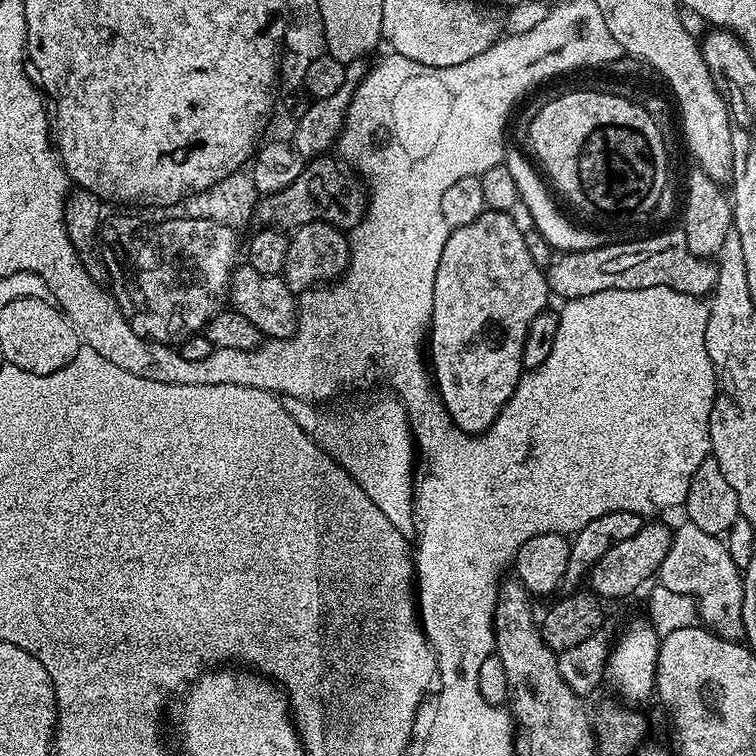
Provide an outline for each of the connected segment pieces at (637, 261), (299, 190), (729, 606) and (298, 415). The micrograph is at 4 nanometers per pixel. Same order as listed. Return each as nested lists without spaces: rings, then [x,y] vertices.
[[[676,228],[634,242],[612,242],[597,250],[563,253],[547,268],[546,278],[549,291],[567,301],[601,290],[640,290],[658,285],[703,297],[714,289],[717,270],[713,261],[690,250],[683,229]]]
[[[325,154],[319,158],[312,158],[307,161],[304,165],[304,169],[302,170],[302,174],[298,174],[298,178],[294,178],[294,182],[290,182],[290,186],[286,186],[286,190],[278,190],[274,194],[270,194],[269,196],[264,196],[262,200],[262,210],[264,206],[264,220],[265,225],[275,226],[280,230],[295,230],[303,226],[303,224],[309,224],[310,222],[326,222],[330,226],[334,226],[335,228],[339,228],[341,230],[351,230],[354,226],[358,226],[358,222],[364,217],[364,210],[366,207],[366,189],[360,179],[359,176],[356,175],[355,172],[352,171],[351,168],[348,167],[347,164],[344,163],[343,160],[339,158],[333,158],[331,160],[331,155]]]
[[[689,522],[682,524],[673,531],[670,550],[666,550],[666,558],[662,558],[658,584],[677,594],[688,595],[696,604],[703,627],[709,632],[715,632],[724,640],[739,641],[744,635],[742,569],[730,558],[730,550],[721,537],[706,534]]]
[[[391,395],[384,396],[381,400],[376,400],[373,404],[368,404],[365,408],[328,408],[332,406],[317,406],[315,403],[307,400],[293,400],[291,398],[284,400],[284,408],[306,430],[306,434],[312,437],[313,442],[326,450],[362,490],[390,518],[390,522],[403,536],[411,537],[416,530],[416,515],[412,512],[412,485],[414,483],[414,465],[418,459],[418,449],[414,443],[412,434],[412,424],[408,420],[408,412],[404,405]]]

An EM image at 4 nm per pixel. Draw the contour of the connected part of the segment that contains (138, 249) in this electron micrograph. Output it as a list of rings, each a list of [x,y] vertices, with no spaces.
[[[135,215],[134,217],[120,216],[109,228],[107,225],[102,232],[102,259],[108,268],[108,284],[110,285],[111,294],[116,300],[116,305],[120,307],[121,314],[128,319],[130,330],[134,330],[134,334],[138,334],[142,338],[169,346],[175,345],[183,340],[185,336],[203,333],[209,322],[225,307],[228,283],[232,280],[232,272],[238,267],[236,255],[239,252],[241,255],[242,252],[242,240],[240,244],[236,234],[238,234],[237,229],[229,223],[220,223],[218,221],[168,221],[161,224],[148,224]]]

